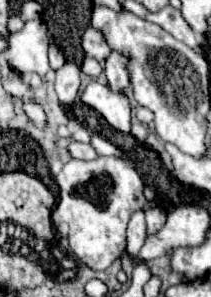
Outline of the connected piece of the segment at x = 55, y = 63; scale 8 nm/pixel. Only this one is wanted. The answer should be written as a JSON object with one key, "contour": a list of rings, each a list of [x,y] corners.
{"contour":[[[52,45],[49,47],[48,56],[50,66],[53,70],[58,70],[66,62],[65,56],[63,56],[63,52],[61,52],[61,48],[59,48],[57,45]]]}

